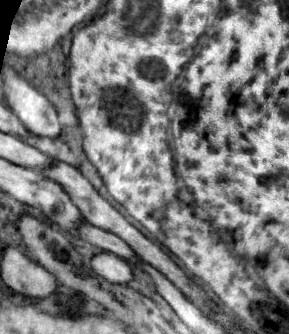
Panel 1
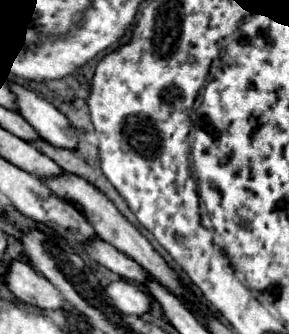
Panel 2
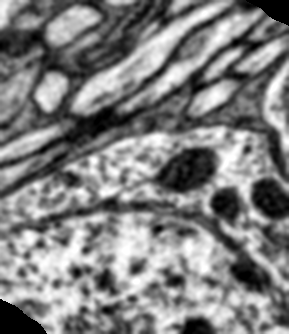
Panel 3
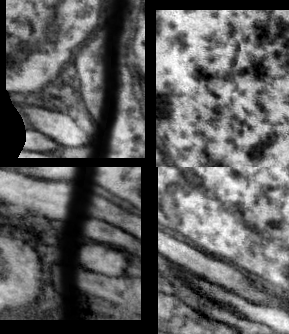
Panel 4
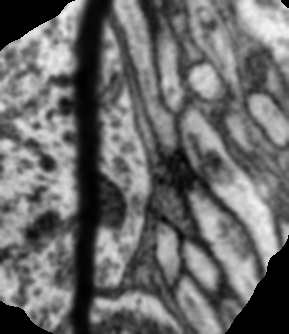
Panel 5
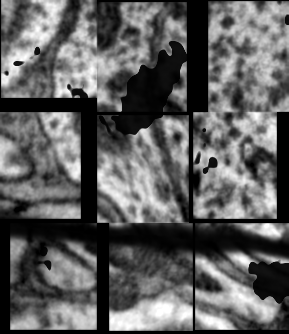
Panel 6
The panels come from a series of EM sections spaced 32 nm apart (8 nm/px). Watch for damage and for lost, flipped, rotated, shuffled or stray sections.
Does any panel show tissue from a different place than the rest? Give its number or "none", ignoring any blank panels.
none

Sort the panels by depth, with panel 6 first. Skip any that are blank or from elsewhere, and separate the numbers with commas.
6, 2, 1, 4, 5, 3

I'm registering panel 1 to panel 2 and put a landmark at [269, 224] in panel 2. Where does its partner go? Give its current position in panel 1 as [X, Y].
[259, 195]

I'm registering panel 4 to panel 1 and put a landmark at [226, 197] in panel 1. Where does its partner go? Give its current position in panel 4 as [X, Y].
[223, 171]

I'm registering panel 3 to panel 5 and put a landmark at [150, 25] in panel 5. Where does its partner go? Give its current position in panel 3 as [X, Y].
[5, 162]

